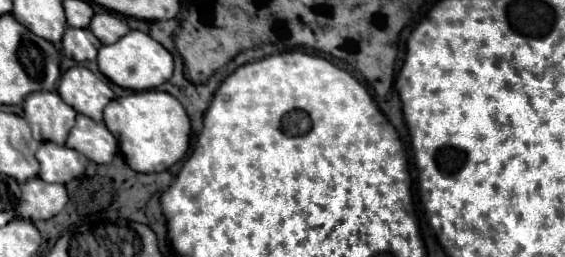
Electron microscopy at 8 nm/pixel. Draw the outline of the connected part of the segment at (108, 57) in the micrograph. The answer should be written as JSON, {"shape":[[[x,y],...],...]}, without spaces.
{"shape":[[[129,31],[117,43],[103,45],[97,55],[97,65],[99,65],[99,71],[109,81],[113,81],[119,87],[133,89],[133,91],[145,91],[145,89],[159,87],[173,75],[171,53],[143,31]]]}

